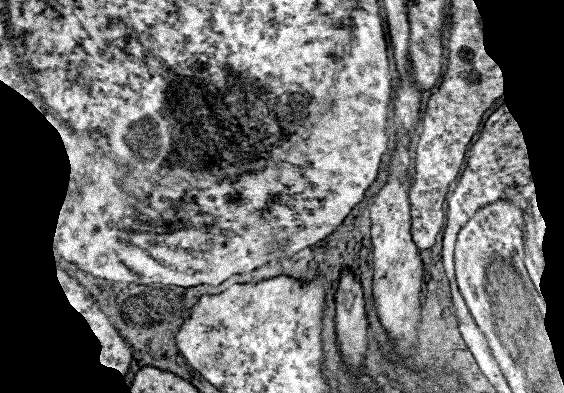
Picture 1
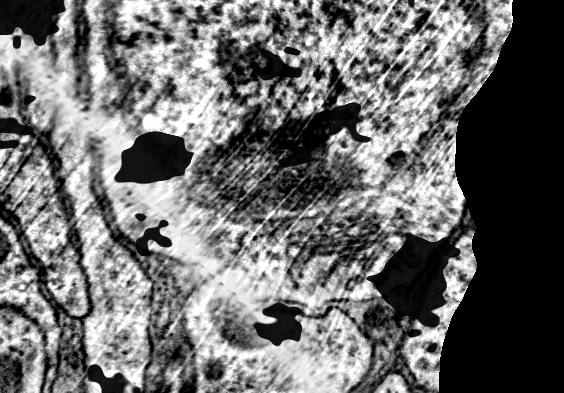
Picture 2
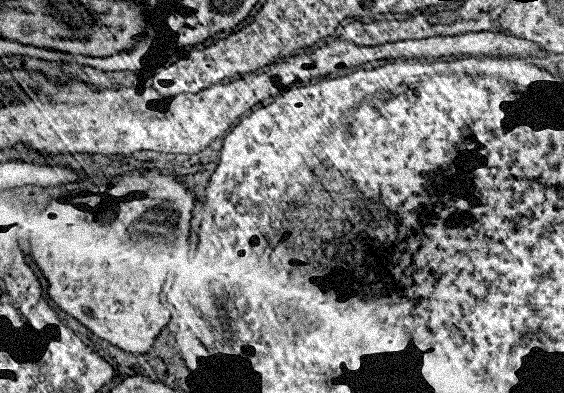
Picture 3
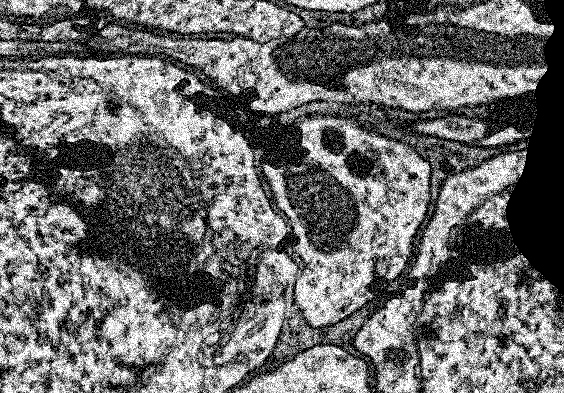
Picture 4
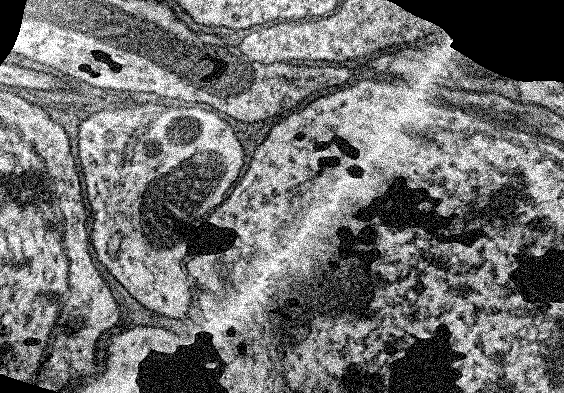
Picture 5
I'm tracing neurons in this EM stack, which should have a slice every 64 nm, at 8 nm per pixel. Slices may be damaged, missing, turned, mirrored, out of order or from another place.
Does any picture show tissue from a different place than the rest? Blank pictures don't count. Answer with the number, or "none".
none

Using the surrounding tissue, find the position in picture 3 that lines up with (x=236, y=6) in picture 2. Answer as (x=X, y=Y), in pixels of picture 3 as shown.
(x=481, y=177)

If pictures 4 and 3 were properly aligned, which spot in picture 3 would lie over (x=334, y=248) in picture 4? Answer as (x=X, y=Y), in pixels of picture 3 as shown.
(x=133, y=282)

